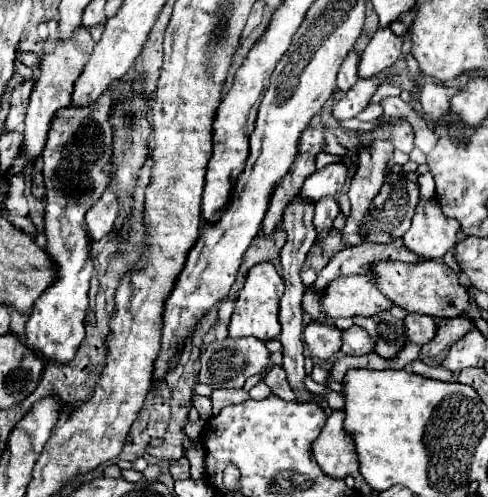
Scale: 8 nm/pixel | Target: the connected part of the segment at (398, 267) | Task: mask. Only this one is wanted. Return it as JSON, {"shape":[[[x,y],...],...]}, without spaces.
{"shape":[[[423,260],[417,264],[377,262],[373,264],[373,272],[377,274],[377,286],[381,292],[407,312],[427,314],[433,318],[455,318],[469,308],[471,298],[467,286],[459,282],[459,274],[443,260]]]}

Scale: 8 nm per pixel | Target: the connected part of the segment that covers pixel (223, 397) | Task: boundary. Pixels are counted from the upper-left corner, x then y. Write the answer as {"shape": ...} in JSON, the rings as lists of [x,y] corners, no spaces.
{"shape":[[[215,390],[215,392],[211,394],[211,400],[213,400],[213,414],[217,416],[223,406],[239,404],[239,402],[245,402],[247,398],[249,398],[249,394],[247,394],[245,390]]]}

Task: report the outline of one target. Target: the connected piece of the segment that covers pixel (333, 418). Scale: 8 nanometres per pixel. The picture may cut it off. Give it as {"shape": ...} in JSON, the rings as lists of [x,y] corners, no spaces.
{"shape":[[[333,410],[327,418],[319,438],[313,442],[313,456],[321,470],[335,478],[359,476],[357,452],[353,448],[353,438],[345,434],[345,412]]]}

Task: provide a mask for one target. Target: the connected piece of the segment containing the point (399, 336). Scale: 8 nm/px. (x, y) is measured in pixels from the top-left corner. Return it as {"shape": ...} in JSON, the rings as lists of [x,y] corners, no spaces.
{"shape":[[[379,312],[371,318],[355,316],[353,322],[365,328],[375,338],[375,352],[383,358],[393,358],[405,346],[403,320],[397,318],[393,312]]]}

